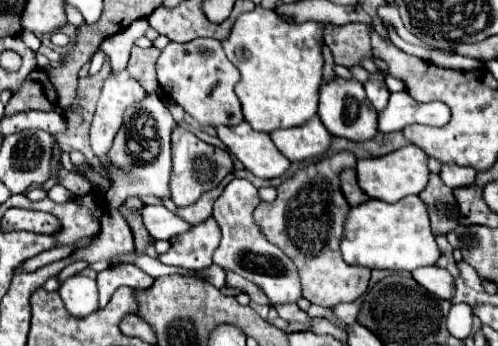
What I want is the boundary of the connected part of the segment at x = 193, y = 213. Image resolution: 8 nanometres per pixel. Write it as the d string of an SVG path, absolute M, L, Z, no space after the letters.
M230 173L230 175L226 175L224 177L224 181L218 185L218 187L214 187L214 189L210 189L210 191L206 191L194 205L190 205L190 207L186 207L186 209L178 209L176 211L176 215L178 217L182 217L182 219L186 219L190 225L196 225L196 223L200 223L200 221L204 221L206 217L210 217L212 215L212 205L214 205L214 201L220 197L220 193L222 193L222 189L226 187L226 183L230 183L234 179L234 173Z

